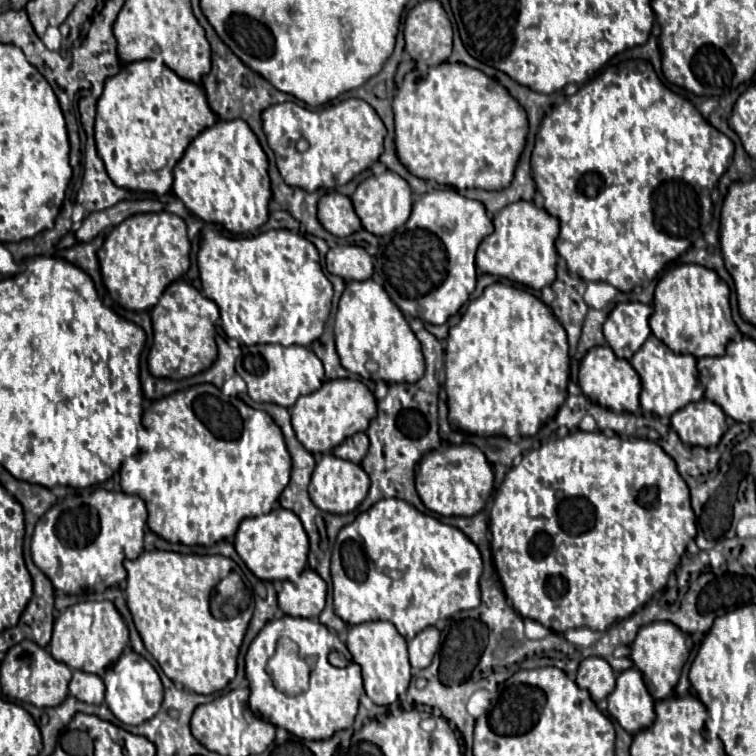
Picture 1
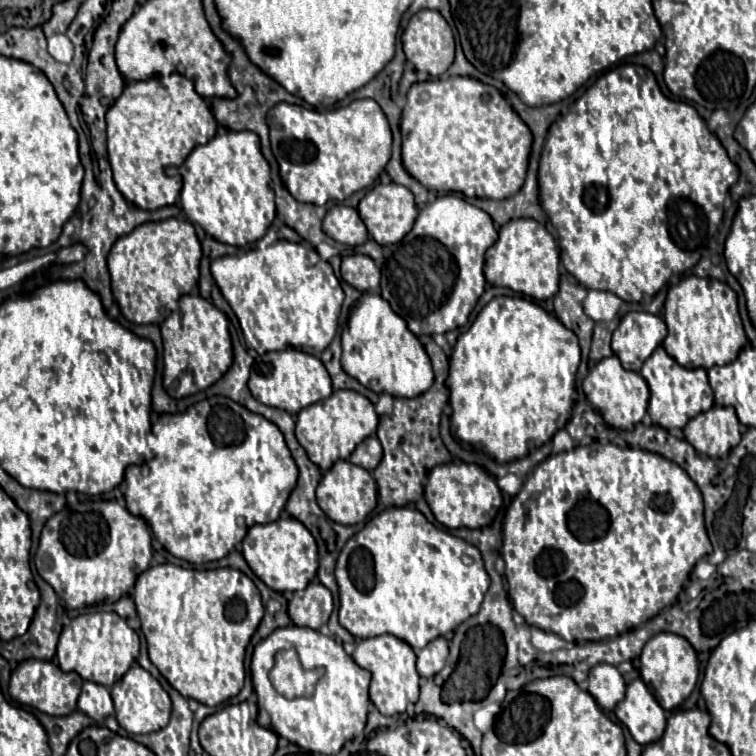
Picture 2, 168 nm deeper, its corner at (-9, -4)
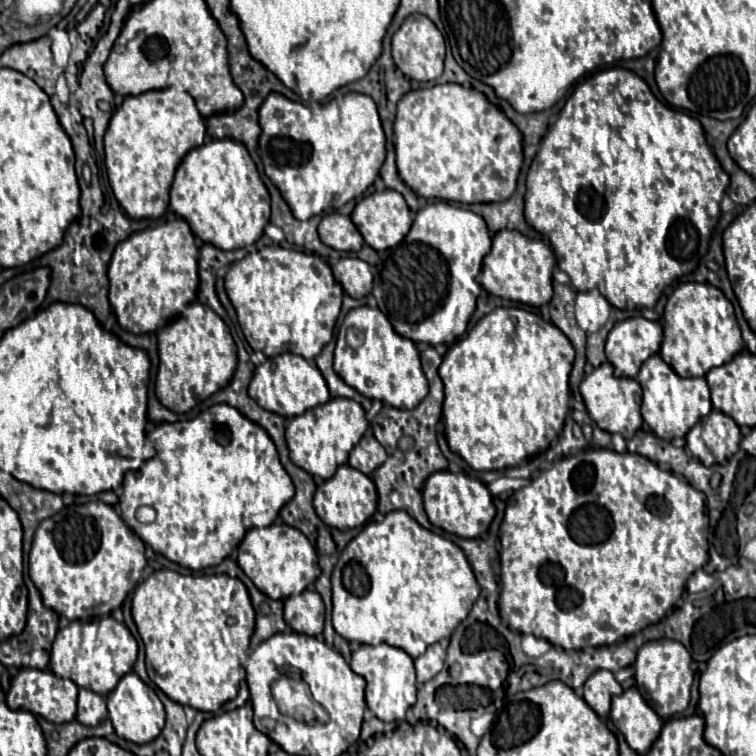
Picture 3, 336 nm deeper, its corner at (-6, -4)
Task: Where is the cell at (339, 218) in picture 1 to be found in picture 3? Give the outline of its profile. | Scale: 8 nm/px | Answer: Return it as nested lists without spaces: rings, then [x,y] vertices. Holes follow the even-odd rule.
[[[331,212],[323,216],[319,224],[319,236],[323,244],[343,252],[359,252],[363,246],[363,238],[357,226],[353,226],[349,216],[339,212]]]

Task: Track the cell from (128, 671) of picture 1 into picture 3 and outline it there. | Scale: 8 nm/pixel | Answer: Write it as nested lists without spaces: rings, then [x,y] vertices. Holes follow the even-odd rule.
[[[135,672],[125,674],[115,686],[115,690],[107,694],[107,708],[109,708],[109,718],[113,722],[115,732],[121,738],[131,740],[135,744],[145,744],[145,742],[155,740],[165,726],[165,708],[159,696]]]

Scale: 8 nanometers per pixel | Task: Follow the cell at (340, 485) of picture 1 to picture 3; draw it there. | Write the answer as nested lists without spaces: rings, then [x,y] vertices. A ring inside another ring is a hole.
[[[341,464],[329,480],[325,480],[317,486],[313,506],[315,506],[317,516],[327,526],[333,526],[339,530],[359,528],[367,520],[371,520],[371,516],[377,510],[377,488],[369,476],[361,474],[359,470],[353,470],[349,464]]]

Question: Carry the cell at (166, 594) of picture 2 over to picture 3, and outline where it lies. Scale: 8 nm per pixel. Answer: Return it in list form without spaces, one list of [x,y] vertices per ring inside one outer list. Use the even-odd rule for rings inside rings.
[[[157,570],[137,586],[131,612],[145,640],[147,674],[171,700],[215,712],[237,696],[239,682],[245,678],[241,656],[255,628],[255,610],[239,578]],[[229,618],[235,618],[235,624],[227,624]]]

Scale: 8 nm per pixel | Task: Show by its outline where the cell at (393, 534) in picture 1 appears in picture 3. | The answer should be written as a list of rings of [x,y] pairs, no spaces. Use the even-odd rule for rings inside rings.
[[[405,510],[385,514],[381,522],[367,522],[363,530],[343,548],[333,568],[333,628],[347,642],[391,644],[405,650],[411,658],[421,656],[429,644],[449,638],[473,608],[481,588],[463,550],[451,540],[419,526]]]

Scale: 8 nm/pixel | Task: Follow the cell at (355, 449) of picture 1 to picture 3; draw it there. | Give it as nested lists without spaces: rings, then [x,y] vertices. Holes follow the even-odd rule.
[[[365,434],[357,446],[351,450],[349,454],[349,466],[361,470],[363,474],[371,474],[375,468],[379,468],[385,462],[387,454],[383,450],[383,446],[375,440],[375,436]]]

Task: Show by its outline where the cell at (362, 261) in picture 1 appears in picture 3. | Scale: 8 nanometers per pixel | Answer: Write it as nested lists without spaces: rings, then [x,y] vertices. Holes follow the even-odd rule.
[[[345,256],[333,266],[333,276],[351,298],[365,298],[373,288],[373,274],[361,258]]]

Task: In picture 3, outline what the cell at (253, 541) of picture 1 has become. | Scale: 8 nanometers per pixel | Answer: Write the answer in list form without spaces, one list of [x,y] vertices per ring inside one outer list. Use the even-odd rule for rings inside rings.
[[[271,524],[267,528],[247,530],[239,544],[237,564],[253,580],[253,584],[273,600],[301,594],[321,574],[315,548],[305,538],[305,534],[301,534],[301,530],[289,524]]]

